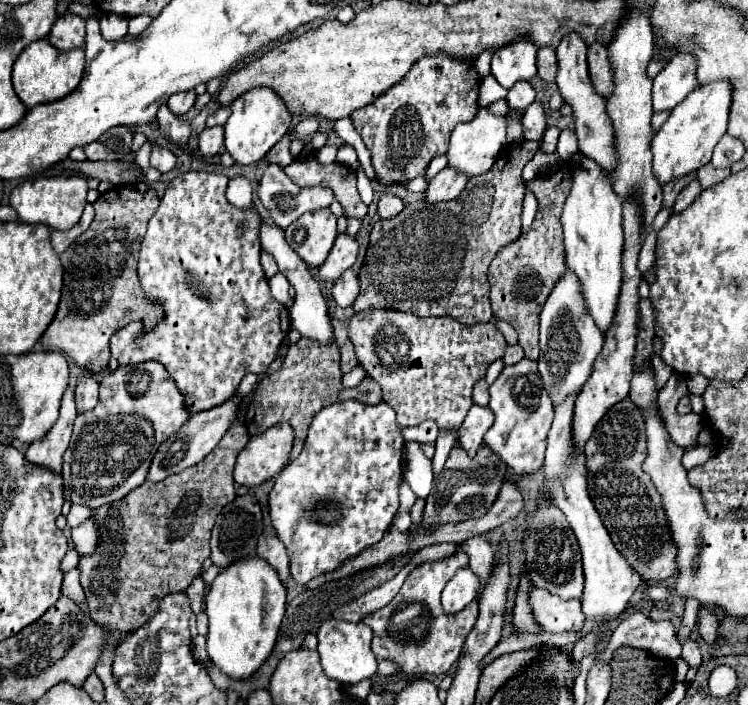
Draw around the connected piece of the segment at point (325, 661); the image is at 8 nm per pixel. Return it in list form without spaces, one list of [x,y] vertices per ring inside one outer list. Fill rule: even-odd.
[[[328,620],[318,628],[316,636],[318,636],[320,662],[322,662],[326,676],[338,680],[340,684],[352,686],[352,684],[358,684],[366,678],[372,678],[376,674],[378,662],[370,650],[372,630],[368,626],[364,626],[362,622],[352,624],[346,620]]]

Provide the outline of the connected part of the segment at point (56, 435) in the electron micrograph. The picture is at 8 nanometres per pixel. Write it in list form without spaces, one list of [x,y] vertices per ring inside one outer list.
[[[68,388],[62,398],[60,418],[48,432],[48,436],[36,444],[30,444],[26,450],[26,460],[30,464],[40,464],[42,468],[48,468],[50,472],[60,474],[62,472],[62,458],[68,450],[72,426],[76,418],[76,406],[74,406],[74,390]]]

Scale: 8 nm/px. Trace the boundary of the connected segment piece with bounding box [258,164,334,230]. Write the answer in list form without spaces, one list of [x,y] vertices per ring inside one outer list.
[[[270,164],[260,180],[260,200],[278,228],[290,226],[300,214],[328,208],[334,200],[330,188],[298,188],[282,166]]]

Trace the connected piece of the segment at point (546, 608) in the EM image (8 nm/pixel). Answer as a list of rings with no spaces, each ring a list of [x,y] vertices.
[[[534,588],[530,594],[530,604],[536,622],[546,632],[580,632],[584,626],[584,612],[580,600],[562,600],[548,590]]]

